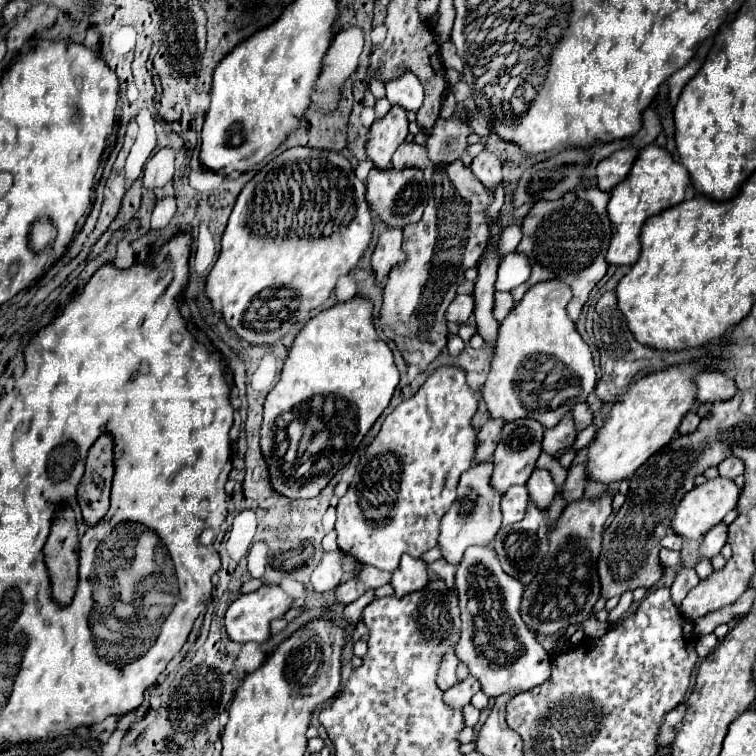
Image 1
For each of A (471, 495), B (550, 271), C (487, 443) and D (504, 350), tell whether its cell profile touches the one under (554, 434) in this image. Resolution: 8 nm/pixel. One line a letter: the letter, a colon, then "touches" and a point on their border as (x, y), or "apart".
A: apart
B: apart
C: apart
D: touches (559, 419)

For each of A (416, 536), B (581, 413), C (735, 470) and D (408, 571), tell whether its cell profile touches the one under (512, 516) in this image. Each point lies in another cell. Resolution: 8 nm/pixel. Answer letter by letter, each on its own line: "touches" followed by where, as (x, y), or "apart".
A: apart
B: apart
C: apart
D: apart

